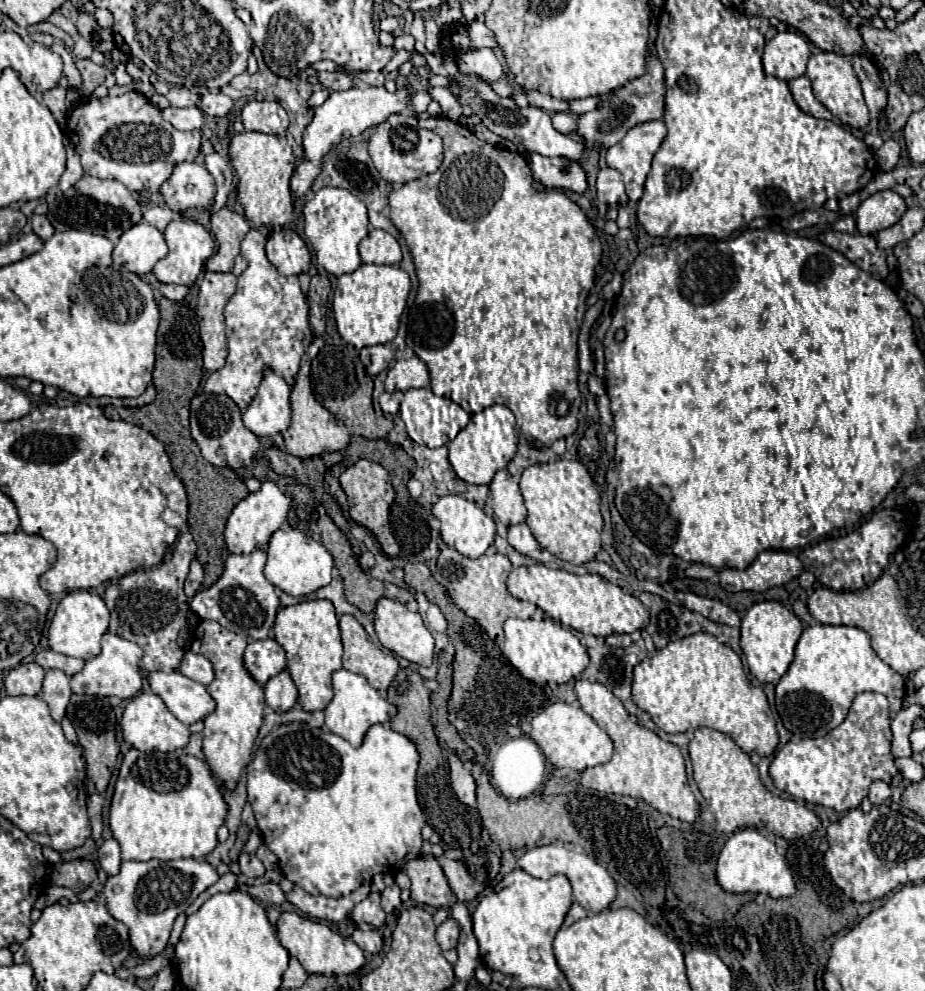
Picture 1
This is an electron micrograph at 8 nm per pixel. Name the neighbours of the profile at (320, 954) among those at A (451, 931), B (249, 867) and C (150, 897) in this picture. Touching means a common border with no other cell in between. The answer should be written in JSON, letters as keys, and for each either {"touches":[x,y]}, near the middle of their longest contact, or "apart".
{"A":"apart","B":"apart","C":"apart"}

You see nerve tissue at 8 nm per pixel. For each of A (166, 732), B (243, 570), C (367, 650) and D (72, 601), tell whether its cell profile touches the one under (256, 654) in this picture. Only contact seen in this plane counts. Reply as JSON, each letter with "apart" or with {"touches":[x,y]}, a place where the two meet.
{"A":"apart","B":{"touches":[260,639]},"C":"apart","D":"apart"}

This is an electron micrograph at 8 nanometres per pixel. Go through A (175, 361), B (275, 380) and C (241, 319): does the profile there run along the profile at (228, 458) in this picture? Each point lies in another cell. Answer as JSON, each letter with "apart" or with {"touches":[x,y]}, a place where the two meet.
{"A":{"touches":[199,447]},"B":{"touches":[248,428]},"C":{"touches":[227,396]}}

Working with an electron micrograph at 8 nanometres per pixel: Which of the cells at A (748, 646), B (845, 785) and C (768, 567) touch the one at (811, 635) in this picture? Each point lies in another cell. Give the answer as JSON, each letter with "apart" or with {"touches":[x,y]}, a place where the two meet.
{"A":{"touches":[793,655]},"B":{"touches":[848,712]},"C":"apart"}

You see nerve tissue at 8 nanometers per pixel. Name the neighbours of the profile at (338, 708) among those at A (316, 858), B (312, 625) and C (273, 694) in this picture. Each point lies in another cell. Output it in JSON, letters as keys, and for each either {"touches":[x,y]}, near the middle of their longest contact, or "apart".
{"A":{"touches":[347,740]},"B":{"touches":[332,687]},"C":"apart"}

